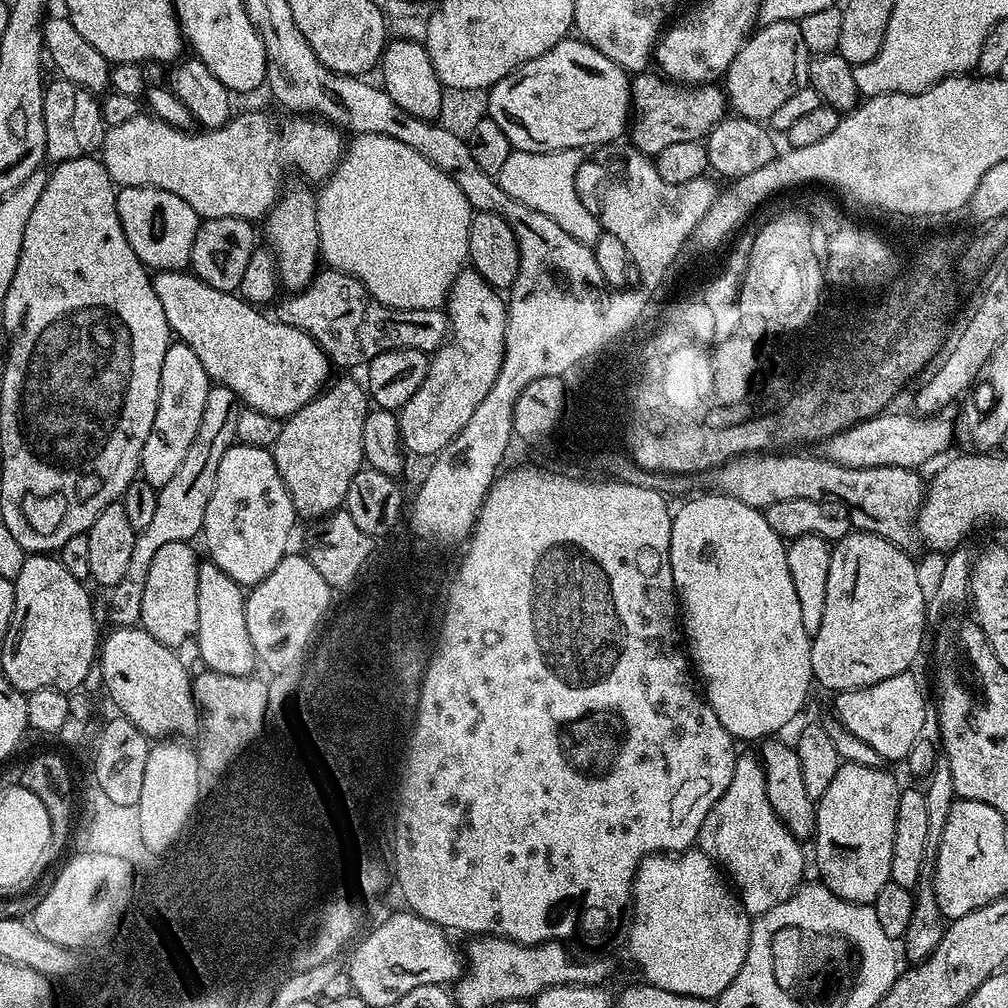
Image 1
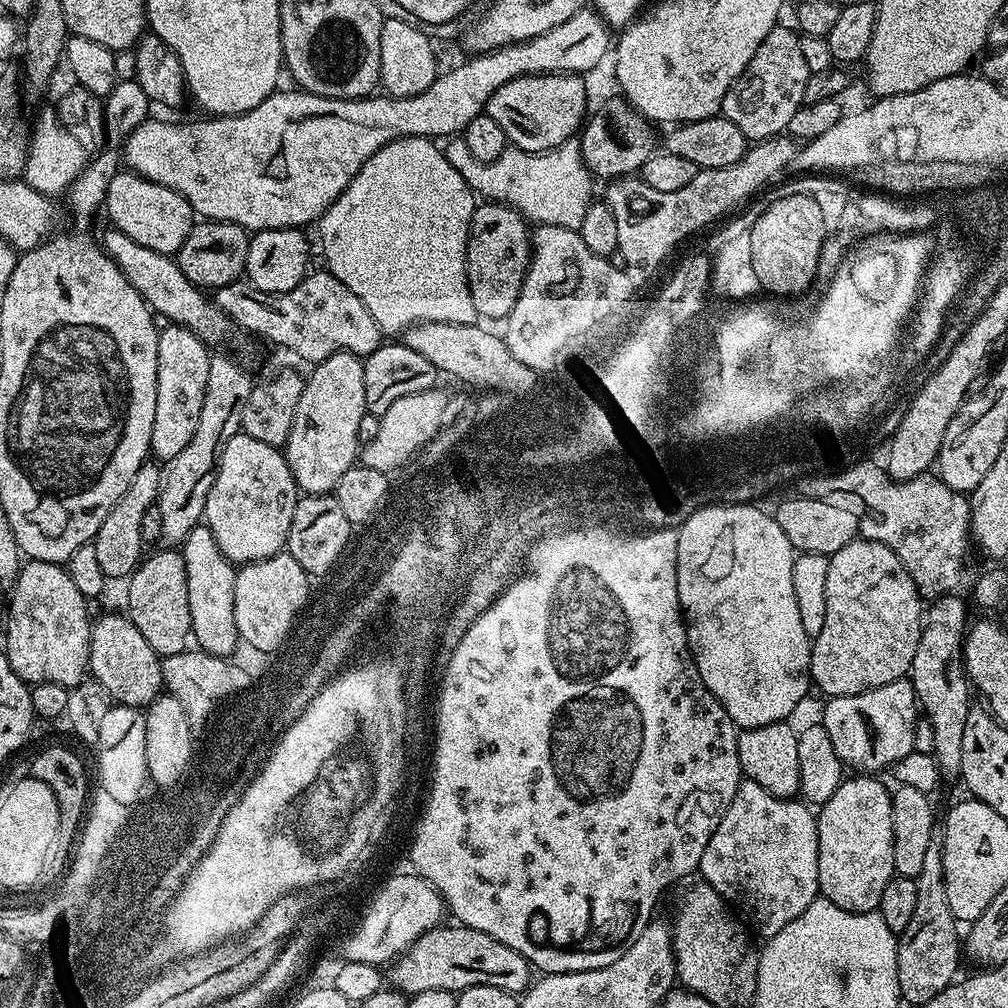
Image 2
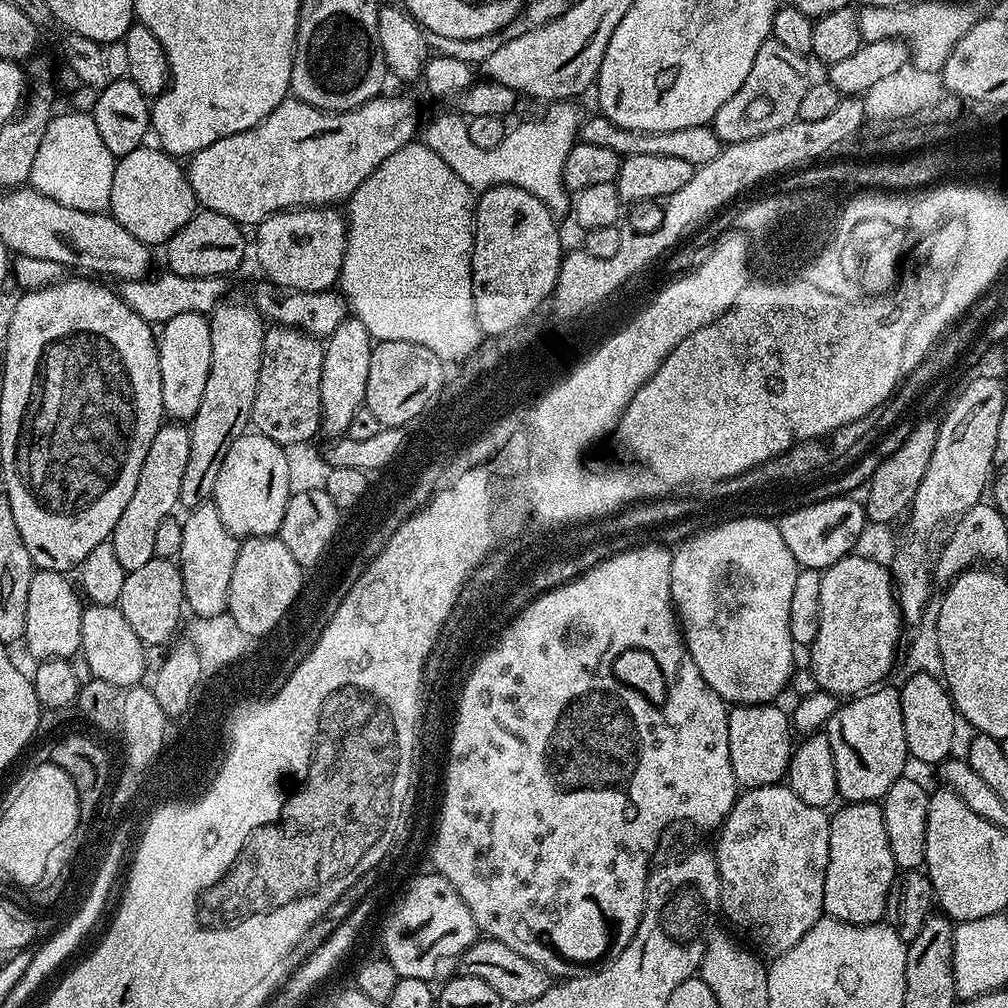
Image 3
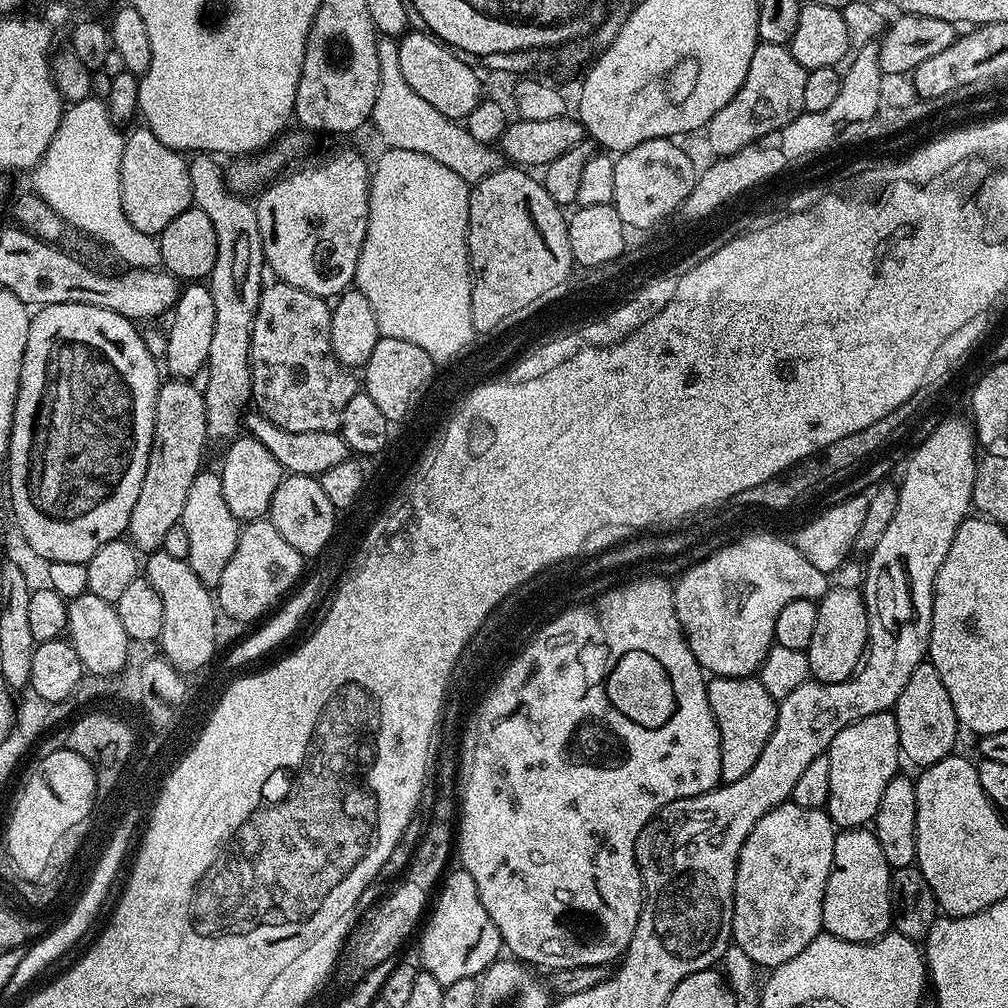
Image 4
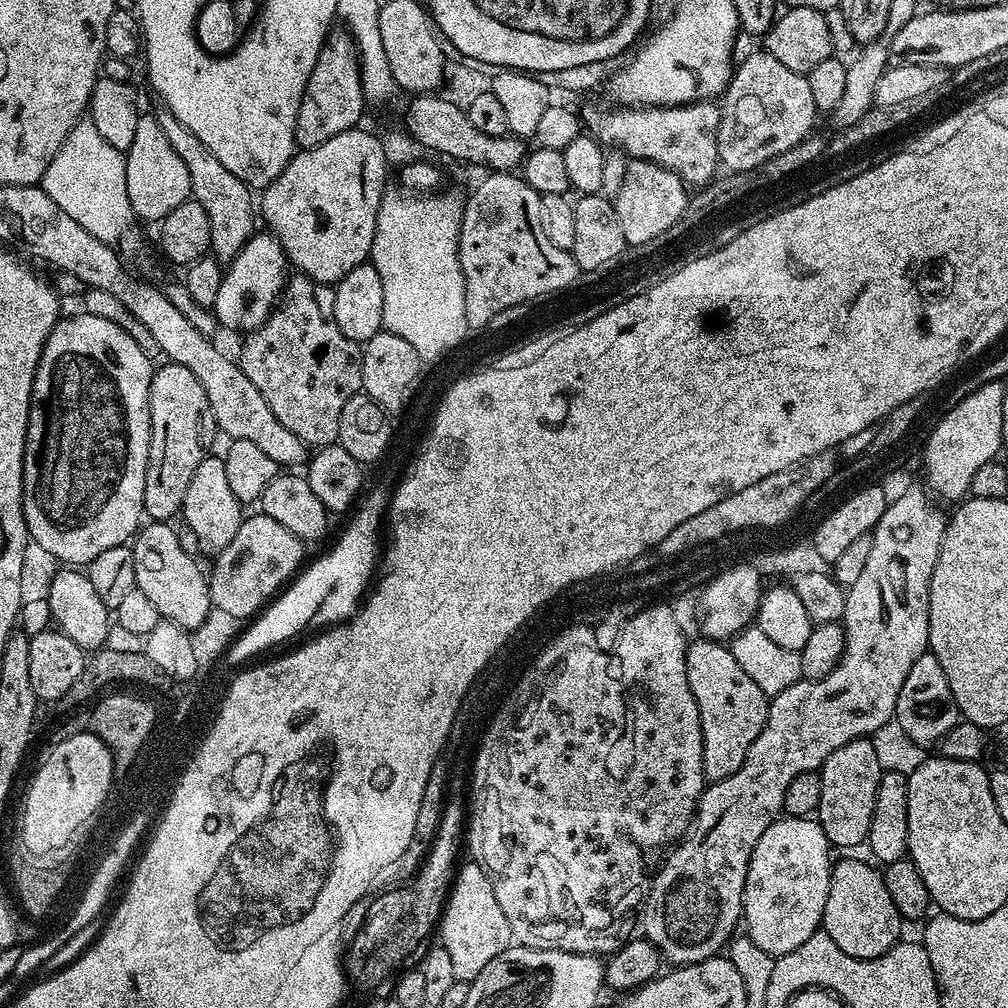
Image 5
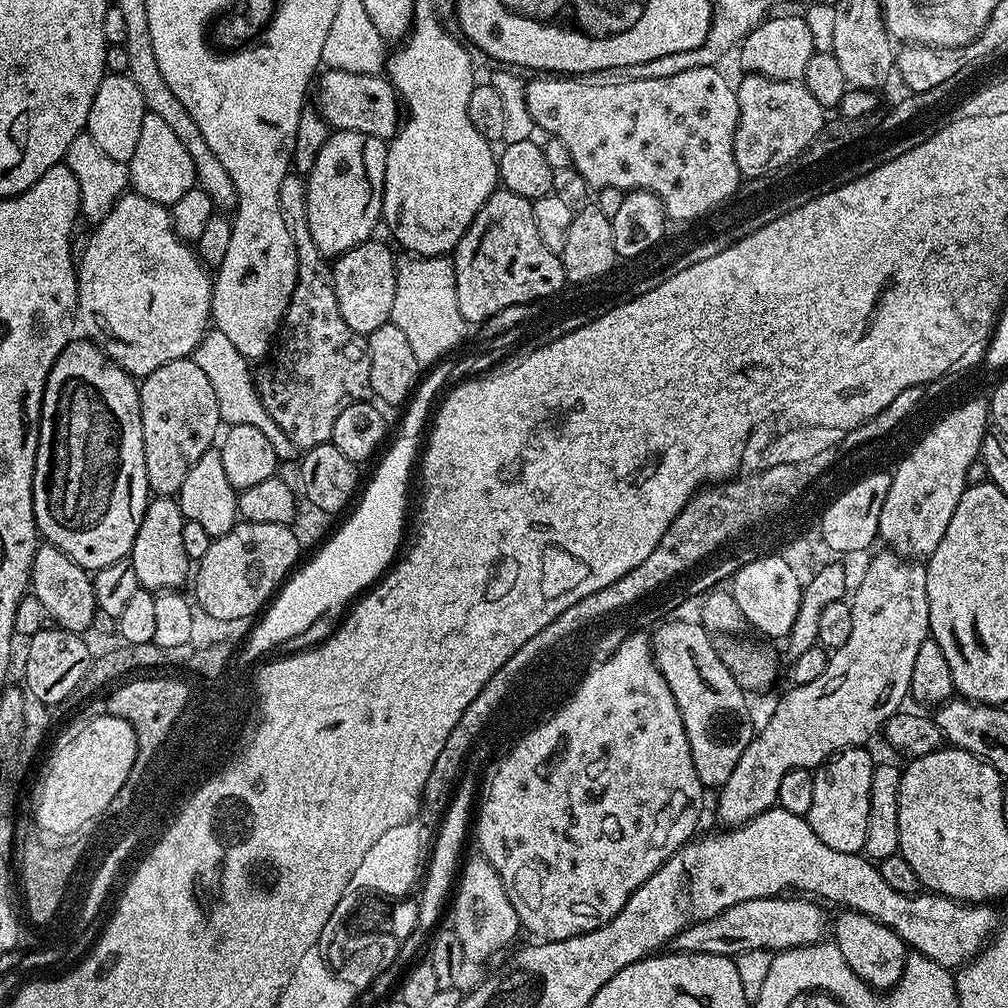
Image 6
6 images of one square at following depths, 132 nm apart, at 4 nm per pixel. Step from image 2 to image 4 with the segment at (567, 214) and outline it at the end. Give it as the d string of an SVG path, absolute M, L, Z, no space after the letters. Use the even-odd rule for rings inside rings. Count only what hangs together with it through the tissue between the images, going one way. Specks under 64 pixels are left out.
M380 36L376 45L380 63L380 89L370 124L371 127L376 127L376 132L385 140L385 145L388 148L426 154L426 158L434 158L434 162L442 162L442 166L454 170L454 174L458 174L458 178L462 178L470 186L477 184L491 172L497 172L502 167L502 156L495 147L474 142L463 123L446 118L446 114L438 114L438 110L434 110L430 102L418 98L418 94L410 90L398 66L397 41L390 36Z

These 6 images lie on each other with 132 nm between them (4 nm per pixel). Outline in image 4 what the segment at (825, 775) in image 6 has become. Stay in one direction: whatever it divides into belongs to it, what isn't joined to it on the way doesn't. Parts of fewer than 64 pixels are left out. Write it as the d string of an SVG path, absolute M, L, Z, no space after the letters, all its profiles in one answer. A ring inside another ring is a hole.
M875 712L853 724L847 724L826 753L830 762L830 794L826 811L837 829L862 828L876 819L878 802L886 790L886 782L900 772L900 746L898 722L893 713Z

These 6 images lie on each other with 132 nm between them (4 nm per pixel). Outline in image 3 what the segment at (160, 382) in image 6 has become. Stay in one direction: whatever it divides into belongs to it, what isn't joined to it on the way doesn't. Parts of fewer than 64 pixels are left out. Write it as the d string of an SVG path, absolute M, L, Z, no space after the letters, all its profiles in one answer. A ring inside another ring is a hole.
M165 422L160 425L150 450L146 450L146 462L138 474L138 486L134 486L134 495L122 510L118 526L114 526L110 543L114 546L114 558L122 565L125 574L146 566L154 559L154 541L162 518L173 515L180 503L182 477L186 474L186 461L190 458L190 431L183 423Z

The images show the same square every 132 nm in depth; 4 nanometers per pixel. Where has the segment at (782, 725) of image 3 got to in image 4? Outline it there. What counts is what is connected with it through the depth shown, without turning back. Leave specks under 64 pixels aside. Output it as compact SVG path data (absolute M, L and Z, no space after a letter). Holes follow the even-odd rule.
M755 675L712 676L707 681L708 701L714 714L714 722L720 735L720 757L722 758L721 781L725 784L738 782L742 774L750 774L754 762L758 762L778 718L778 700L771 696Z

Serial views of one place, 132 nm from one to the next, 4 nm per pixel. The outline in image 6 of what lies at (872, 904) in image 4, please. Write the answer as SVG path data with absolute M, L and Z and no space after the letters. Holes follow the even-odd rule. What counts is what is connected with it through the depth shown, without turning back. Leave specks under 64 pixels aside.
M844 910L839 913L841 916L834 920L834 942L838 950L842 950L842 958L846 958L846 966L877 990L887 990L894 987L902 978L904 973L904 962L908 959L910 952L904 940L898 938L890 926L879 924L874 918L870 918L861 912Z

